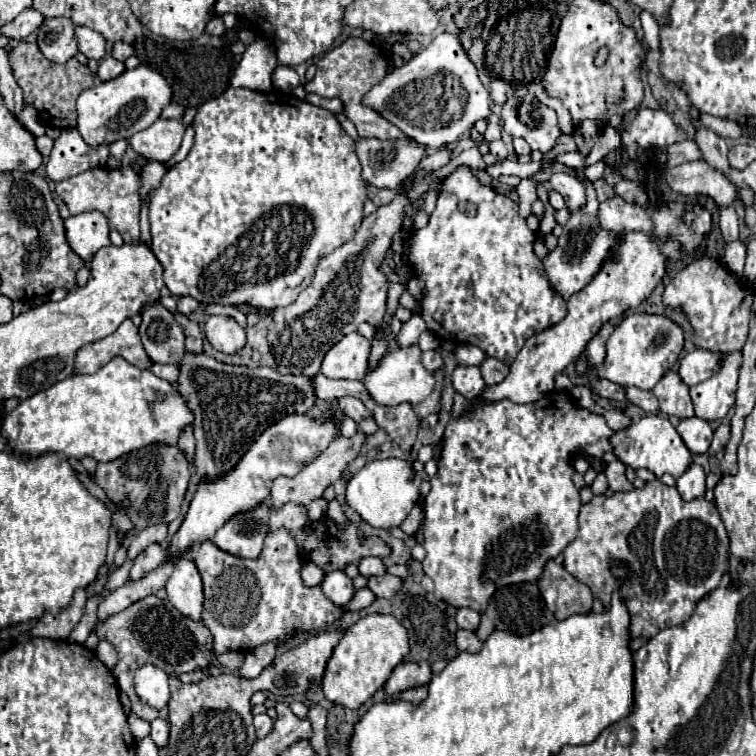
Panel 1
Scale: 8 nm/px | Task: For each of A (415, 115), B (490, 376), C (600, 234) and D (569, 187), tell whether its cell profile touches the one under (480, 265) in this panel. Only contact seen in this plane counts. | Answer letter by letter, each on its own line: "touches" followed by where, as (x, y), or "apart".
A: apart
B: touches (498, 360)
C: touches (550, 283)
D: apart

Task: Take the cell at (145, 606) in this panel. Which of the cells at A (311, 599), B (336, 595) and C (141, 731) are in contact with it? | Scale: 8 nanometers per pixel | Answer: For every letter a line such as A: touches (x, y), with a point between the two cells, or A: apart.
A: touches (211, 634)
B: apart
C: touches (139, 716)

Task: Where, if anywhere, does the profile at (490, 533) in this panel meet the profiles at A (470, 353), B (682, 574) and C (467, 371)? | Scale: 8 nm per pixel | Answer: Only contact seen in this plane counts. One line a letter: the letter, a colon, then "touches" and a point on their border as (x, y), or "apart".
A: apart
B: touches (577, 529)
C: touches (463, 396)

